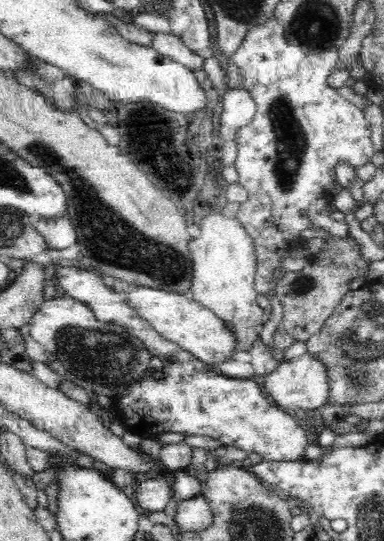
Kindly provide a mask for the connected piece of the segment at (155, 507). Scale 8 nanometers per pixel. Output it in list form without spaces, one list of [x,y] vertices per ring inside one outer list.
[[[164,479],[138,480],[135,484],[135,504],[140,511],[162,512],[172,495],[172,486]]]

